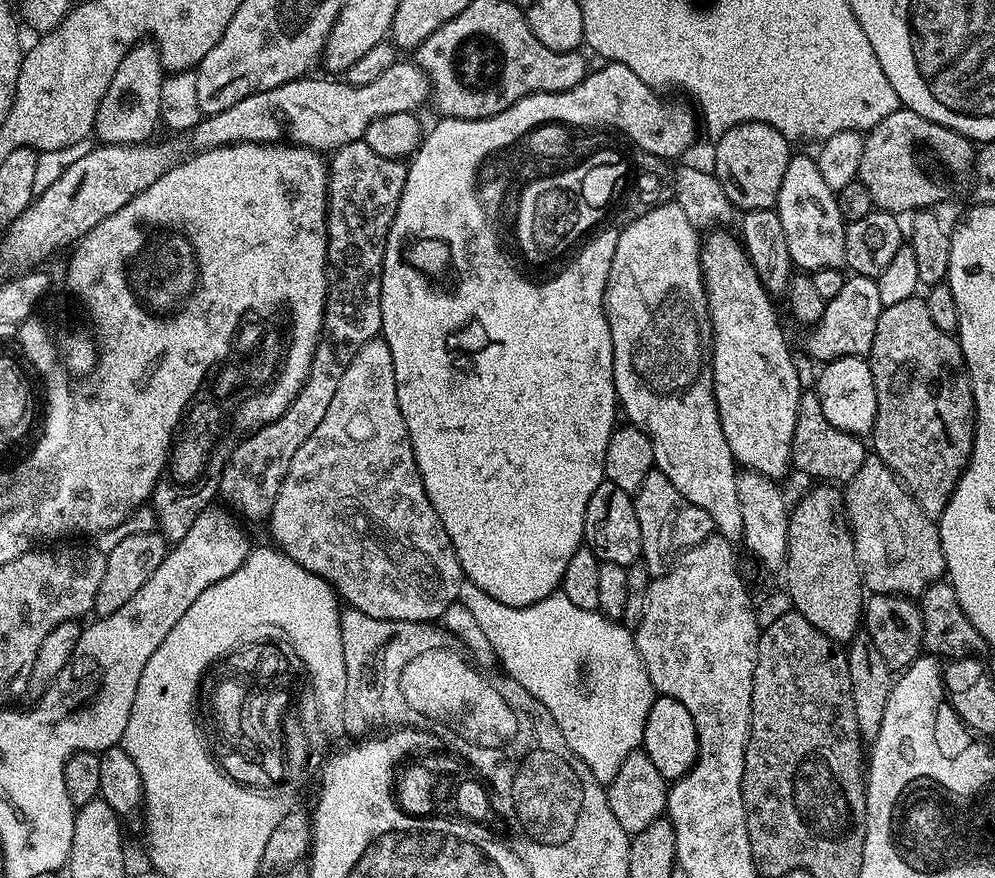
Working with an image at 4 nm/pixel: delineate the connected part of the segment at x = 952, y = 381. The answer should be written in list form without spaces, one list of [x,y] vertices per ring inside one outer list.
[[[915,295],[906,298],[906,302],[884,306],[878,318],[878,330],[874,330],[874,346],[866,359],[878,398],[876,421],[870,433],[871,451],[903,482],[920,509],[928,516],[938,518],[942,510],[946,510],[952,491],[968,465],[976,429],[972,387],[959,339],[951,332],[938,330],[930,319],[930,310],[926,310],[926,302]]]

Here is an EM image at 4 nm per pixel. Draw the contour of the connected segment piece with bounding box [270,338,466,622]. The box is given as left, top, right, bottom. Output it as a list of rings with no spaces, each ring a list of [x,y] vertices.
[[[382,338],[366,342],[354,354],[354,362],[346,366],[346,374],[342,374],[342,382],[338,382],[338,390],[326,410],[322,422],[314,429],[314,434],[298,446],[298,454],[294,454],[294,462],[290,462],[290,470],[282,482],[282,490],[278,490],[278,498],[272,507],[270,525],[275,547],[287,554],[298,566],[315,576],[322,577],[327,584],[332,585],[339,599],[345,605],[362,610],[370,618],[383,620],[418,620],[421,622],[436,622],[443,617],[444,612],[452,604],[457,603],[460,583],[465,583],[464,571],[460,569],[458,554],[454,554],[454,546],[450,542],[450,534],[446,534],[446,526],[442,526],[442,518],[438,518],[438,510],[430,502],[426,494],[426,486],[422,486],[422,478],[414,462],[414,450],[408,441],[406,422],[402,418],[402,410],[398,406],[398,390],[394,382],[394,358],[390,354],[390,346]]]

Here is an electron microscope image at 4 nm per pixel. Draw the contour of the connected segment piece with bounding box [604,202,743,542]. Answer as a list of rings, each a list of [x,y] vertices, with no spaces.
[[[661,202],[651,208],[646,214],[642,214],[637,220],[628,220],[624,229],[619,229],[616,245],[614,246],[614,262],[610,262],[610,278],[606,282],[604,291],[604,309],[610,326],[610,338],[614,350],[614,386],[616,387],[616,398],[619,407],[626,415],[627,423],[635,424],[636,427],[644,429],[648,433],[650,442],[654,446],[654,468],[655,471],[666,474],[666,478],[694,506],[706,510],[710,514],[715,531],[725,536],[727,540],[739,541],[743,534],[743,522],[741,507],[738,504],[738,493],[736,479],[738,465],[732,458],[732,451],[726,442],[726,434],[722,434],[722,422],[718,418],[718,406],[714,398],[714,378],[712,377],[712,323],[708,313],[708,295],[704,289],[704,271],[700,265],[700,249],[702,247],[701,237],[698,229],[686,218],[682,206],[675,202]]]

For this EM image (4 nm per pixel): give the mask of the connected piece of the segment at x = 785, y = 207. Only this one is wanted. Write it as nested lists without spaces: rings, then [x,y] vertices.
[[[793,155],[782,177],[782,190],[778,190],[775,209],[778,222],[782,222],[782,234],[786,234],[786,247],[790,249],[790,258],[797,269],[811,274],[820,268],[843,269],[846,265],[846,221],[838,210],[836,194],[826,186],[822,170],[818,170],[815,159],[809,156]]]

